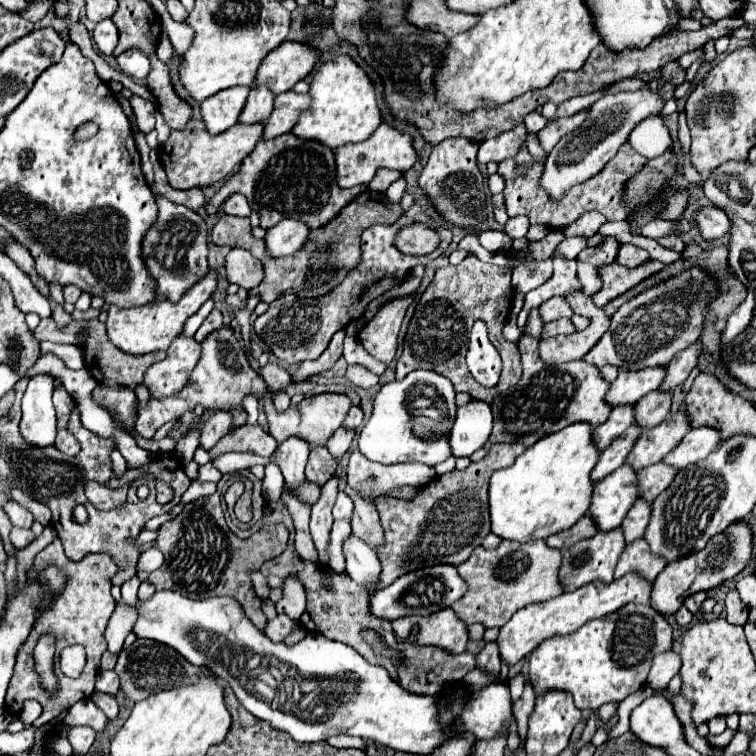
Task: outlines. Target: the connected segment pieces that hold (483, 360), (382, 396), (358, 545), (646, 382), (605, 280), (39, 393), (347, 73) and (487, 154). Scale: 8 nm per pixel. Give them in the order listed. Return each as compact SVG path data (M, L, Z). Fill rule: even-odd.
M483 320L473 324L471 336L469 336L469 352L467 352L467 366L475 380L483 386L495 386L501 372L501 358L497 348L491 344L487 326Z
M415 370L411 372L403 382L389 382L385 384L377 396L375 396L375 404L373 404L373 414L369 418L369 422L363 426L361 436L359 436L359 450L373 462L381 462L381 464L397 464L397 462L423 462L427 466L435 466L439 462L445 462L451 456L451 444L449 444L449 434L451 434L451 426L455 422L455 414L457 414L457 406L455 406L455 390L453 384L443 378L441 374L435 372L427 372L427 370ZM415 386L435 386L437 394L445 398L447 402L447 426L445 430L413 430L413 422L411 416L407 412L407 400L409 400L409 392Z
M349 536L345 540L343 552L347 560L347 574L357 584L363 584L367 590L375 590L375 586L379 584L379 572L381 572L377 552L357 536Z
M665 366L663 368L643 368L639 372L621 368L621 372L619 372L617 380L611 384L611 390L607 392L605 400L611 406L635 404L647 392L653 392L661 386L665 372L667 372Z
M613 260L611 264L605 264L603 268L599 268L597 274L599 274L603 288L597 290L595 294L591 294L591 300L595 306L603 308L609 300L613 300L615 296L623 294L625 290L637 286L641 280L659 272L661 268L663 268L663 264L659 260L647 260L647 264L639 264L639 268L619 268L619 264L615 264L615 260Z
M51 374L31 376L23 396L23 418L21 434L31 444L53 444L55 442L55 408L51 402L55 378Z
M341 54L321 64L321 68L313 76L309 94L313 96L313 104L291 130L299 138L319 140L329 148L337 148L349 142L367 140L383 122L381 110L377 106L375 84L349 54Z
M519 124L509 132L489 138L479 144L477 160L487 164L487 162L501 162L501 160L513 158L519 152L519 148L527 142L527 136L529 136L529 132L527 132L525 124Z

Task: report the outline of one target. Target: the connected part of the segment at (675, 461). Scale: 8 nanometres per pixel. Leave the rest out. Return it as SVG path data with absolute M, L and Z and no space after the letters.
M693 428L681 444L665 456L665 462L675 468L685 468L689 464L697 464L705 460L719 444L721 444L719 432L715 428Z

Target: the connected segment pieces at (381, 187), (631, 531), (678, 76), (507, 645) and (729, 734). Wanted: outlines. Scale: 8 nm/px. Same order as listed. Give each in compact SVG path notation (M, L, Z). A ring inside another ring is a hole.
M380 168L368 188L383 194L386 192L387 188L401 176L402 174L398 171Z
M637 500L629 510L629 514L625 516L625 522L621 524L621 528L625 530L625 540L633 542L641 538L649 524L649 518L651 518L651 504L647 504L647 500Z
M671 62L671 64L665 64L665 68L661 68L661 76L663 76L663 82L671 82L671 84L683 84L685 78L687 78L687 72L679 66L679 62Z
M629 572L627 576L613 580L611 584L603 584L601 580L595 580L595 584L585 584L583 588L577 588L575 592L565 592L565 594L557 596L555 600L529 604L527 608L515 612L515 616L501 628L499 638L497 638L501 658L505 658L507 664L515 664L523 656L527 656L533 648L537 648L537 644L541 644L545 638L551 638L555 634L571 634L577 628L581 628L585 622L603 618L603 616L623 608L629 602L649 604L651 588L653 588L653 584L647 584L647 580L643 580L643 576L635 576L633 572Z
M727 728L723 734L719 734L719 736L707 736L707 740L709 740L709 744L713 744L715 748L725 748L727 744L729 744L729 740L735 736L735 730L731 730L731 728Z

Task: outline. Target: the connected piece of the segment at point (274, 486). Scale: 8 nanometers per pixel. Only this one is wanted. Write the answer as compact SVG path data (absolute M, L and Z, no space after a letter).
M271 462L265 466L265 475L262 480L263 495L268 501L280 499L285 486L283 475L279 467Z

